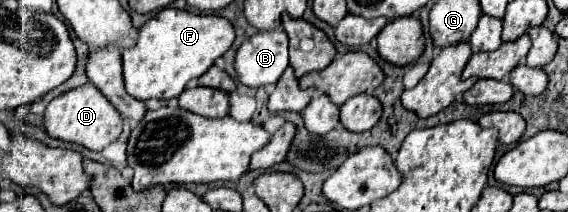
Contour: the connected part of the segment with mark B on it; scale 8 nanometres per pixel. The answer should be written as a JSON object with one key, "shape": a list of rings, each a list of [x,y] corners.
{"shape":[[[284,30],[250,36],[236,54],[236,72],[246,86],[276,84],[288,68],[288,36]]]}

